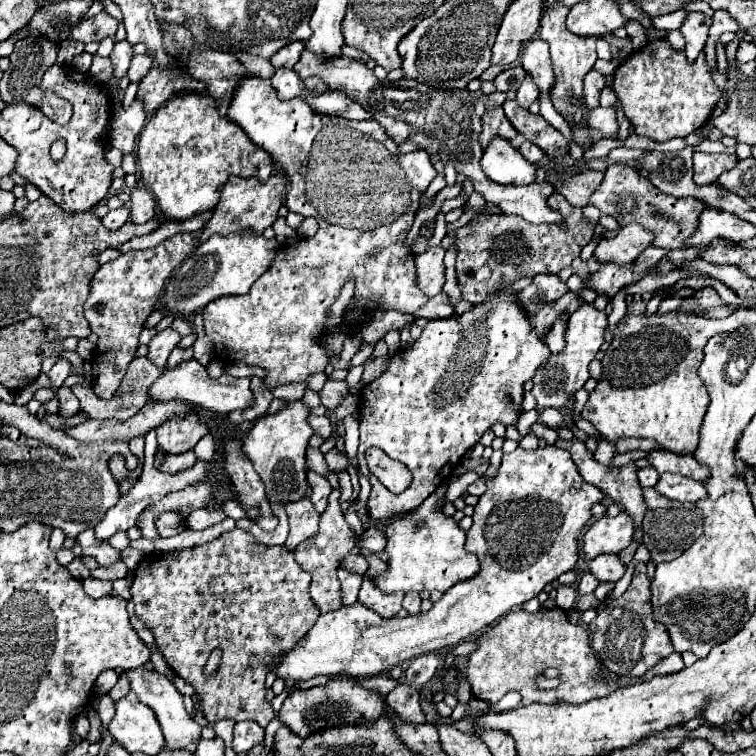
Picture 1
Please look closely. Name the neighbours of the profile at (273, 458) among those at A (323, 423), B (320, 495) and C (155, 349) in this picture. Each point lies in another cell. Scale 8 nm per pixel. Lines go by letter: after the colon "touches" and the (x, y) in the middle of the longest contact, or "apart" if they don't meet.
A: touches (309, 425)
B: touches (306, 478)
C: apart

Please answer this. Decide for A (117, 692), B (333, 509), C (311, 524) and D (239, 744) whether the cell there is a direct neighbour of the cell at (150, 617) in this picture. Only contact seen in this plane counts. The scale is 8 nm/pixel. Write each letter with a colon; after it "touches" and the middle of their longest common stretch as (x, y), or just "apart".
A: apart
B: touches (309, 583)
C: touches (288, 548)
D: touches (253, 720)

